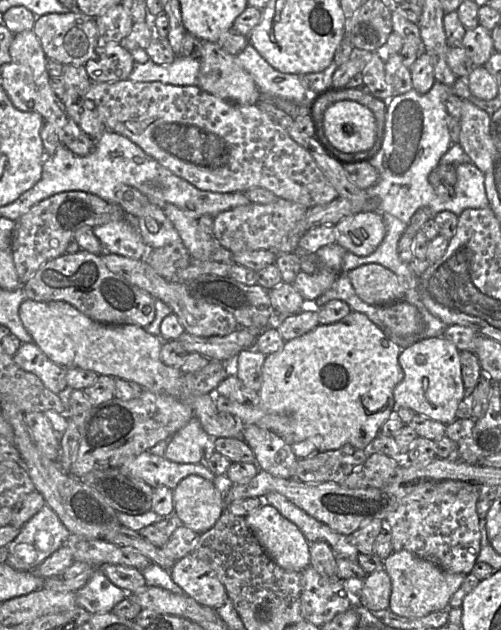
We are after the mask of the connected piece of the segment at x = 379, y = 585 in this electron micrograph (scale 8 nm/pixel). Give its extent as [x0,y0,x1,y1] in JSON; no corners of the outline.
[359,568,391,612]

